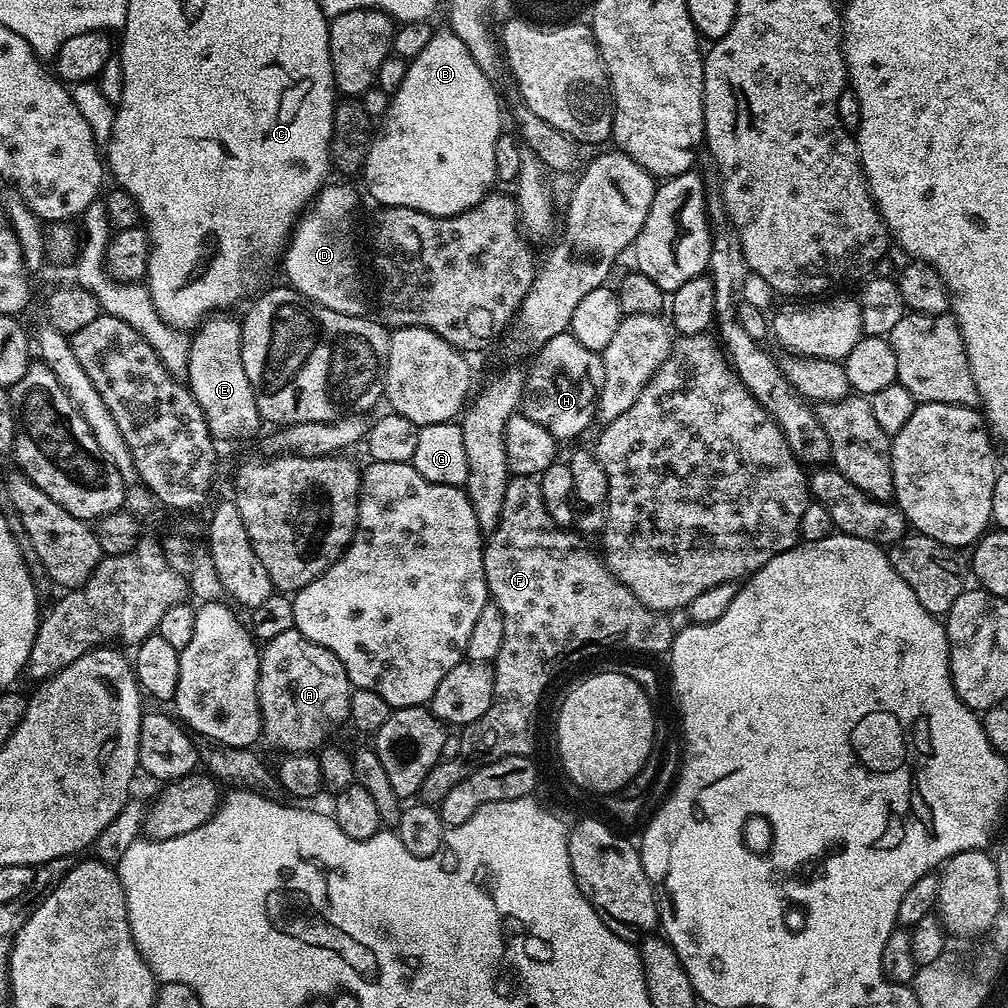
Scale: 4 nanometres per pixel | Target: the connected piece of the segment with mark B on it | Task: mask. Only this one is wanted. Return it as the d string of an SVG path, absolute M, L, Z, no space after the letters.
M449 30L433 31L430 42L426 42L426 50L422 50L422 54L418 54L410 61L406 70L406 78L402 78L402 86L398 86L398 90L391 93L388 112L382 120L384 125L381 126L380 132L378 128L372 137L371 144L368 145L362 179L364 179L365 186L368 187L369 194L380 203L380 206L384 208L413 208L431 216L457 216L470 210L475 204L483 202L485 196L493 191L492 184L497 183L494 170L494 146L502 135L500 100L496 97L496 88L492 84L495 83L481 70L478 62L474 62L470 50L466 50L466 42L462 42L462 38L458 38L458 35Z

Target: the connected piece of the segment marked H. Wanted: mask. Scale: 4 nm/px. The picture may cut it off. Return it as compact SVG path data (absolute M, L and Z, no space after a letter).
M571 331L550 338L539 345L532 365L527 365L524 389L520 395L519 415L538 422L558 442L572 440L580 436L596 415L596 395L600 393L602 368L600 356L586 350L572 337Z

